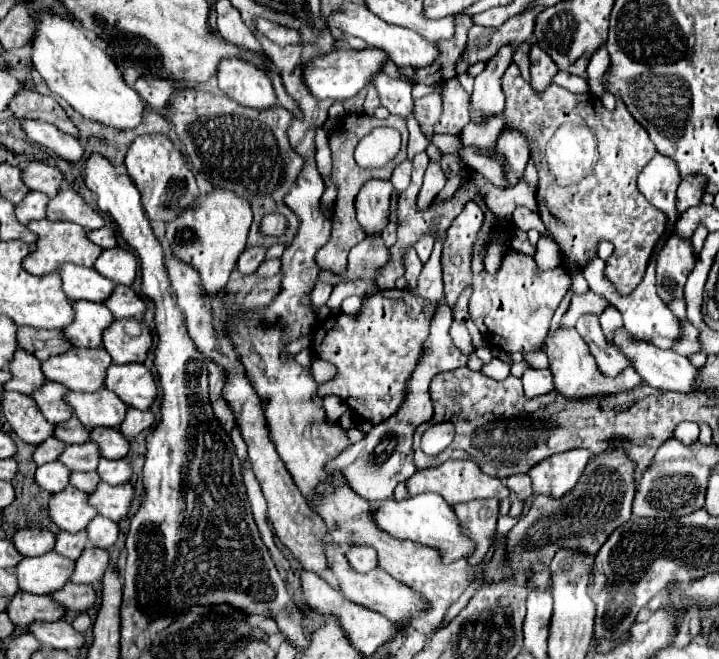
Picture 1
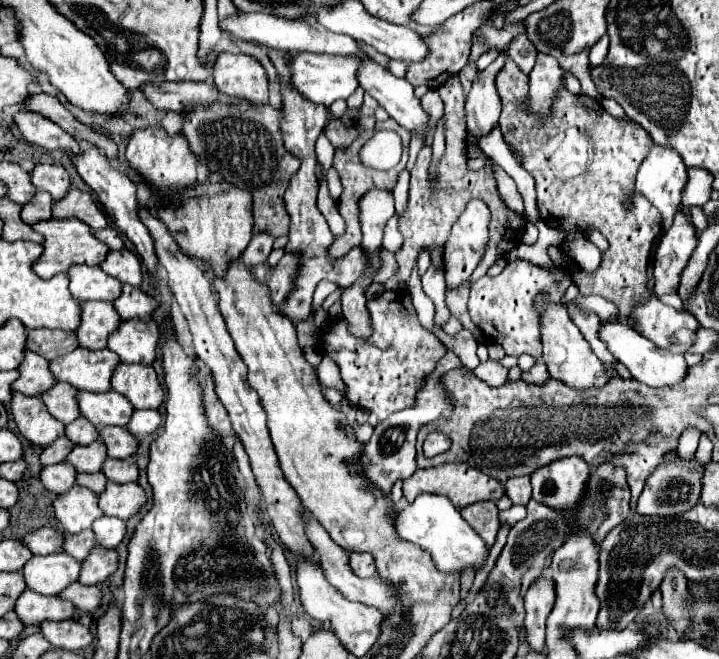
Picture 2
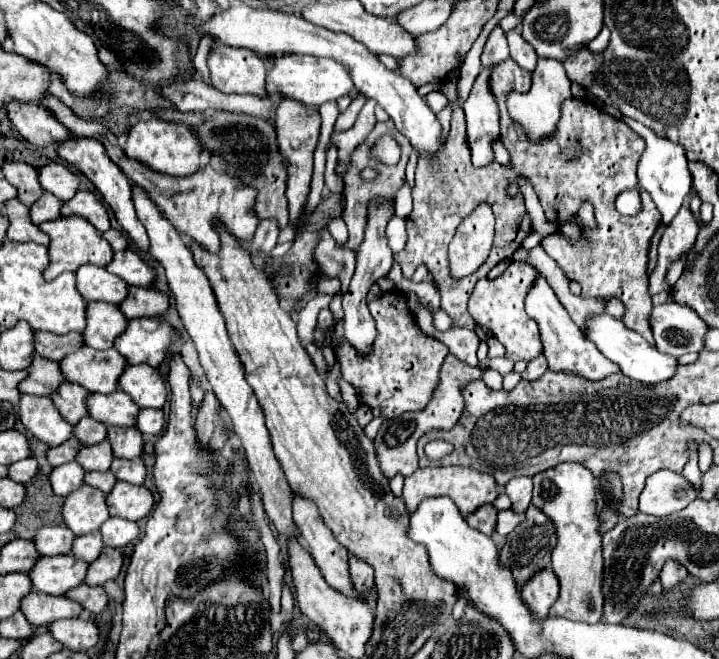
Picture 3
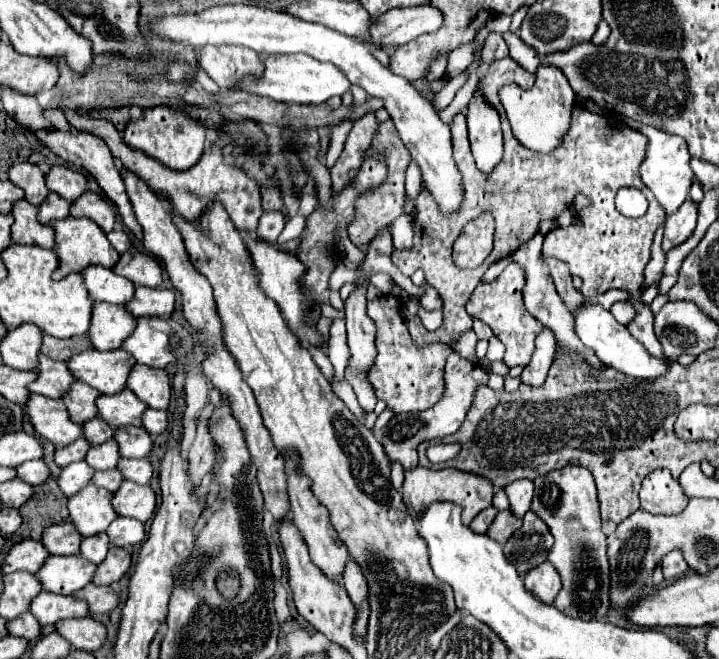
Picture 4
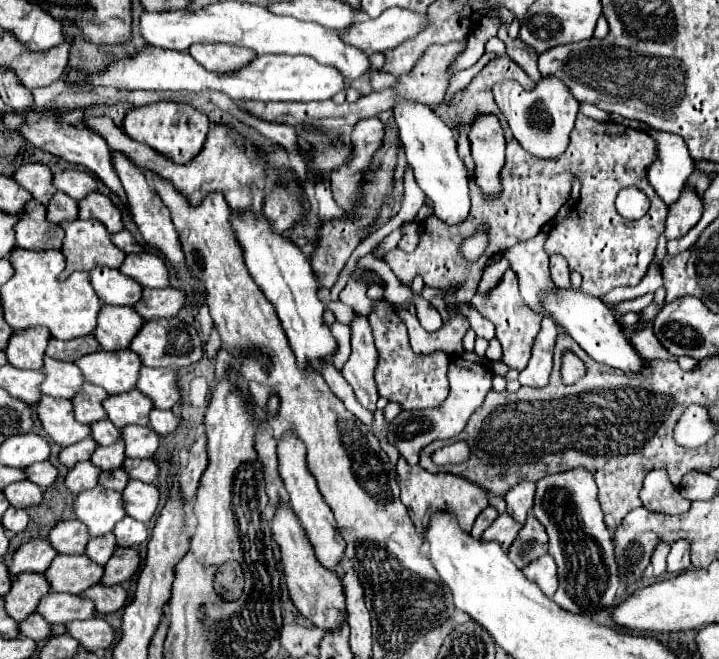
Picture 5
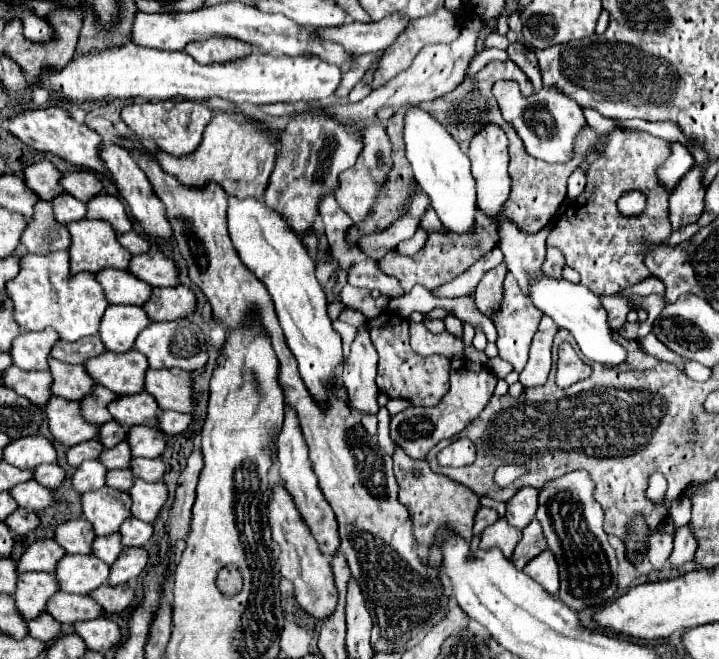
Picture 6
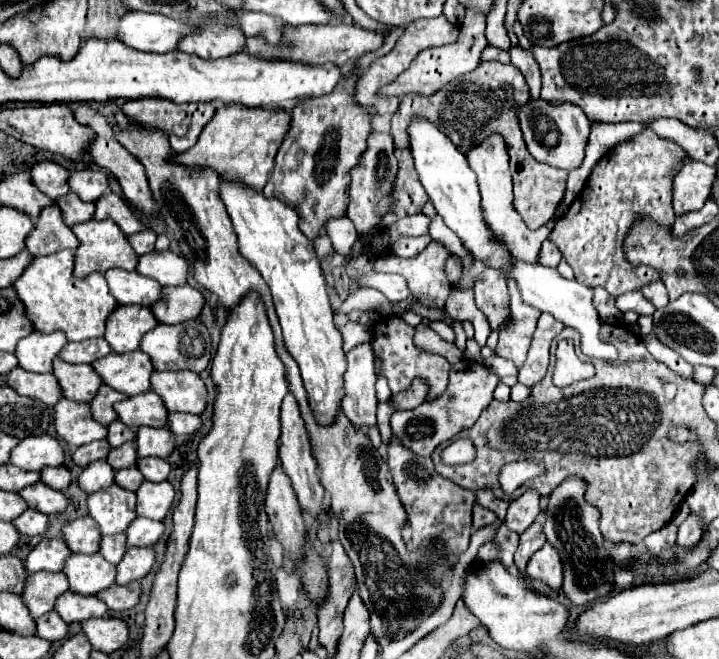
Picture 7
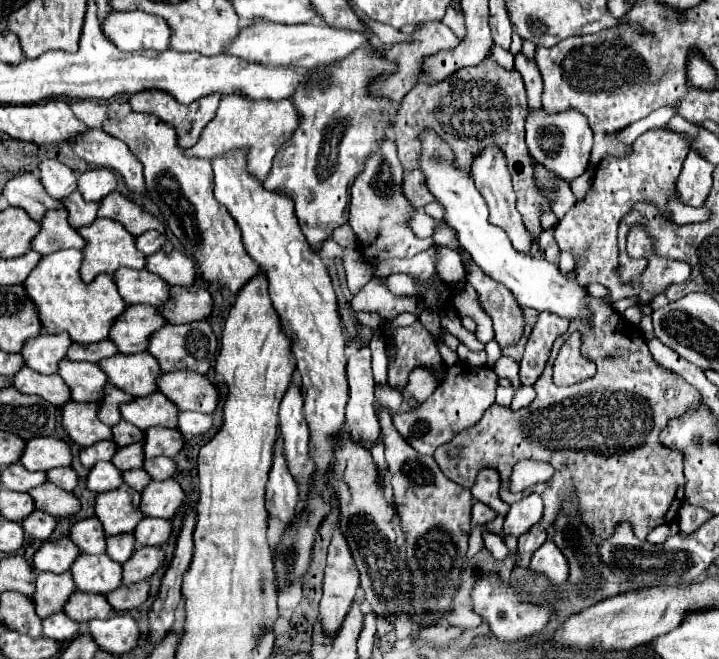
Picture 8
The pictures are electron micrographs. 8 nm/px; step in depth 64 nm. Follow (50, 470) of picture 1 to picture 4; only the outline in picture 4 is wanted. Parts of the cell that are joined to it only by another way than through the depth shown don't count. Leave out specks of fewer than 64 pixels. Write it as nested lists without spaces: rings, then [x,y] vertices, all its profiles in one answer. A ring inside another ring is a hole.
[[[72,462],[66,468],[62,468],[60,476],[58,476],[58,486],[66,496],[74,496],[80,488],[90,484],[94,470],[86,464],[86,462]]]

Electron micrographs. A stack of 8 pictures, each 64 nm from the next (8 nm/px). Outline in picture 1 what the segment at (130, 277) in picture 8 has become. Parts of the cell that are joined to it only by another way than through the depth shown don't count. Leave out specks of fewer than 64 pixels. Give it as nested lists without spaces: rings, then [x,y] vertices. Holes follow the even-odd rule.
[[[64,264],[64,268],[60,268],[58,274],[62,278],[62,288],[68,300],[104,302],[114,288],[114,282],[100,276],[94,268],[80,268],[76,264]]]

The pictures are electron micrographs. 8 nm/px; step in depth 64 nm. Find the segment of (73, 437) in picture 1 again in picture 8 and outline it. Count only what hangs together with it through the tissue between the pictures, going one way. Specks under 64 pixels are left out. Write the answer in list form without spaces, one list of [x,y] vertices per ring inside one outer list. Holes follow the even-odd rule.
[[[120,420],[114,428],[112,428],[112,442],[116,446],[128,446],[128,444],[134,444],[134,442],[140,442],[142,440],[142,432],[140,428],[132,426],[132,424],[126,424],[126,420]]]

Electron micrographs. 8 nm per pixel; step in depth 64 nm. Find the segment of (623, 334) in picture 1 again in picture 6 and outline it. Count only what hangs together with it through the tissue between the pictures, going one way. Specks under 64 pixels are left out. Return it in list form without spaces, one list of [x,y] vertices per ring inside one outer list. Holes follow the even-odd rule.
[[[542,274],[532,278],[530,282],[530,300],[546,316],[550,316],[560,328],[566,328],[578,342],[582,354],[592,362],[600,362],[604,366],[620,366],[628,360],[626,348],[614,340],[614,330],[608,324],[608,314],[600,304],[600,298],[594,296],[582,284],[572,284],[568,280],[550,278]]]

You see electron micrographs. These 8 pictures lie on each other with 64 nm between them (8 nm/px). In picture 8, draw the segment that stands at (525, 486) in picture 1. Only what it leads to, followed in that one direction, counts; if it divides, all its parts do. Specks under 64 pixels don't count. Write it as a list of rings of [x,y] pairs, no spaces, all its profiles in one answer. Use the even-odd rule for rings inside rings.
[[[532,492],[510,506],[504,520],[504,532],[512,536],[522,536],[540,518],[542,518],[542,498],[536,492]]]

